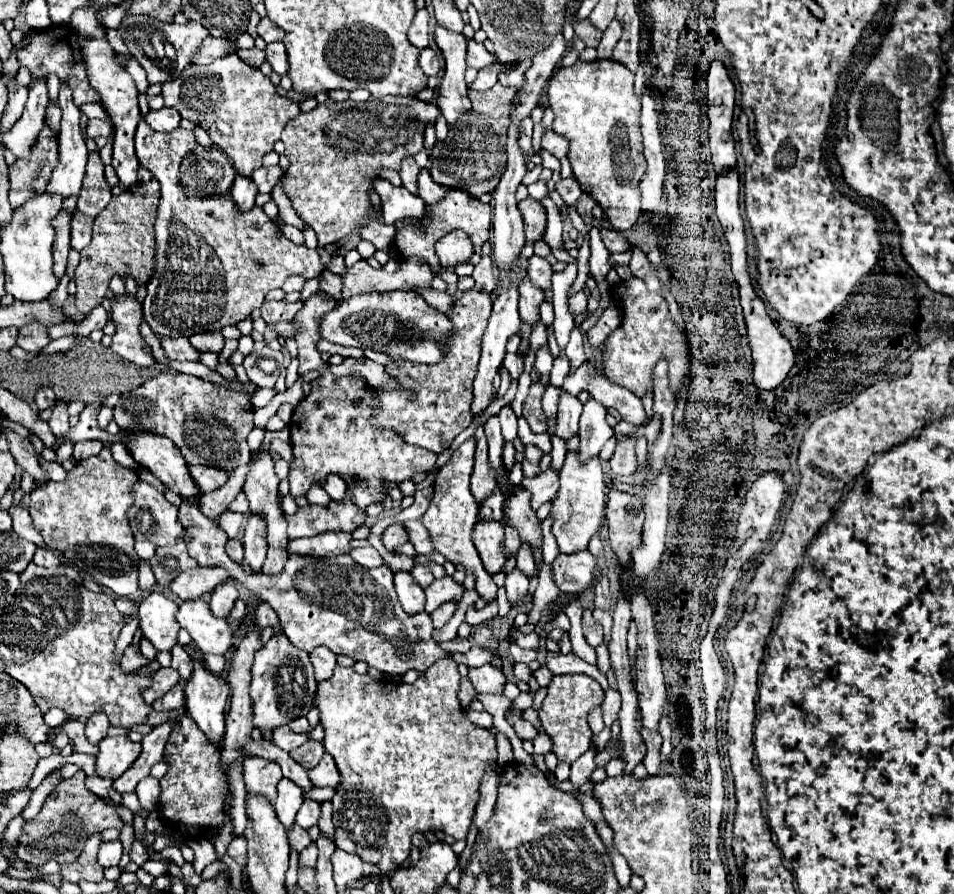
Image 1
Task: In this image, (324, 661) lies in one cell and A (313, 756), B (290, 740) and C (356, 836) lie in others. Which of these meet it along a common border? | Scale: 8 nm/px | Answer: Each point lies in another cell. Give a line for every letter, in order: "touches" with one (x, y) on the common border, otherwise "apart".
A: apart
B: apart
C: touches (331, 676)

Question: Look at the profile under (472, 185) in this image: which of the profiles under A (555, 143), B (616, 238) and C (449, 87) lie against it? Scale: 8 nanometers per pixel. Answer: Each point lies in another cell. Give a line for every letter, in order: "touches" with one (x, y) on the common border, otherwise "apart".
A: apart
B: apart
C: touches (466, 111)

